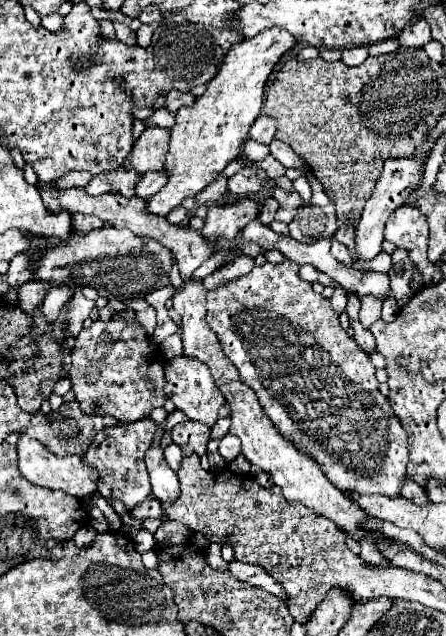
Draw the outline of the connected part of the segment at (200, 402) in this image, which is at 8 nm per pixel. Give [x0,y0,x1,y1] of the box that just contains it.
[163,357,225,427]

